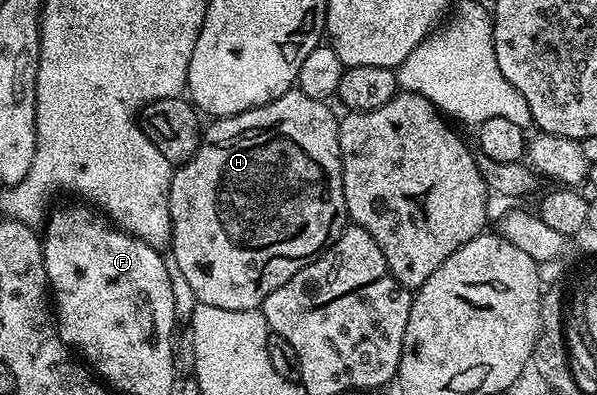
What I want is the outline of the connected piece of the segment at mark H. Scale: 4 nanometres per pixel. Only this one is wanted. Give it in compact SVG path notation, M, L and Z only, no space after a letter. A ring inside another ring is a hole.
M292 88L284 96L272 100L263 106L233 114L231 118L220 118L211 121L205 127L202 143L198 151L185 164L177 167L170 176L170 240L168 250L174 253L172 266L177 277L186 281L186 286L198 297L197 301L212 308L228 308L229 310L256 310L269 294L276 292L280 284L292 280L300 268L312 264L326 251L327 246L336 241L348 225L346 201L344 200L344 184L342 183L342 153L338 139L339 119L329 110L329 105L320 100L312 100L312 96L304 96L304 92Z

